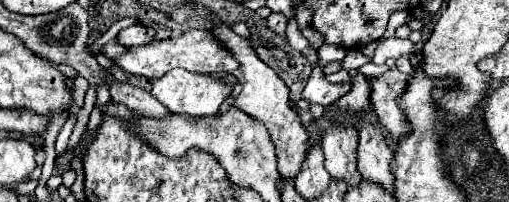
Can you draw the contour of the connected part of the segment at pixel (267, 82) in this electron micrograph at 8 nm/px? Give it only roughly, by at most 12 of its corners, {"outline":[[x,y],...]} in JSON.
{"outline":[[229,27],[211,31],[239,57],[233,105],[263,121],[281,175],[295,179],[309,133],[287,85]]}

